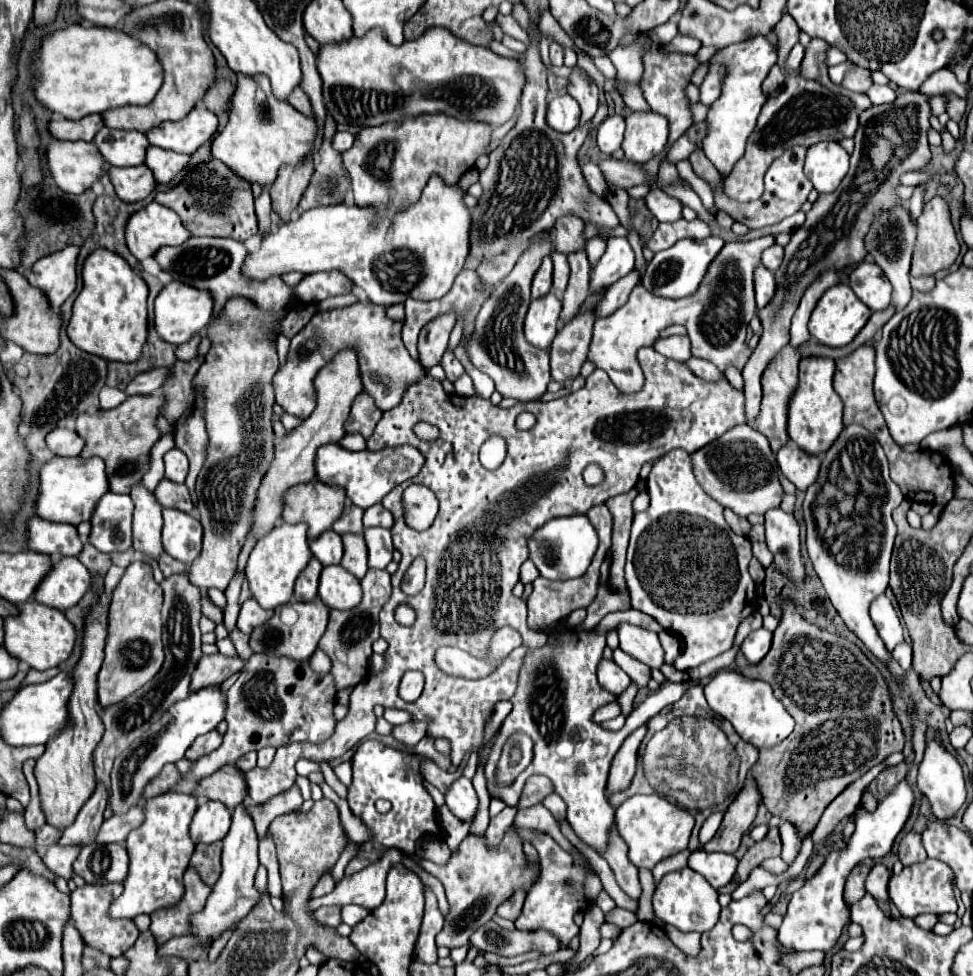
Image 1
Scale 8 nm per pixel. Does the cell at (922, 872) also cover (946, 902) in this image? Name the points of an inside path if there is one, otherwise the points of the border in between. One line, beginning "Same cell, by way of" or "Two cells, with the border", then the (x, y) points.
Same cell, by way of (920, 898)

